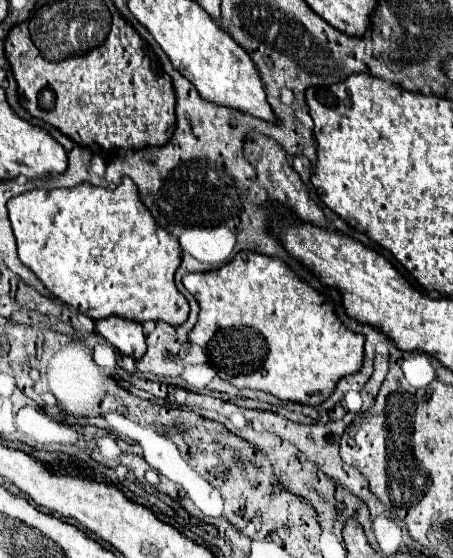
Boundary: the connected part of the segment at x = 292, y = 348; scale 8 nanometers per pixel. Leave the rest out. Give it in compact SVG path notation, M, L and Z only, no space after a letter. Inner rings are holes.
M237 252L231 262L217 270L187 274L183 278L183 286L201 306L199 320L189 332L189 340L205 348L217 374L237 388L257 388L277 396L279 400L319 406L333 394L343 376L355 374L363 366L365 336L345 328L335 314L335 304L311 284L301 280L279 258L255 252Z

